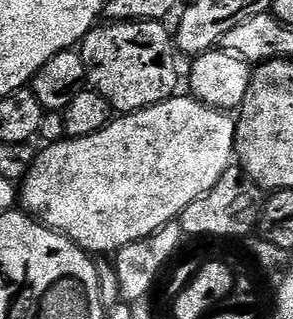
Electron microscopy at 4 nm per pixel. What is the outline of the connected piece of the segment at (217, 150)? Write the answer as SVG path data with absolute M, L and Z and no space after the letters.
M172 97L163 103L146 107L140 111L120 114L118 117L112 118L108 127L97 133L86 135L80 139L67 137L64 138L64 143L55 143L52 147L45 148L44 151L40 150L28 168L26 175L23 176L21 186L17 191L17 199L22 210L31 218L36 219L38 223L43 224L44 227L49 227L52 231L59 231L67 239L74 241L83 251L95 257L107 254L110 256L125 245L136 243L145 237L149 237L155 231L160 231L165 224L176 222L180 213L190 203L197 201L197 197L209 193L209 189L213 189L213 185L217 185L217 181L233 166L233 160L236 158L235 129L237 126L236 120L228 112L219 111L216 107L207 107L194 97L179 98Z

